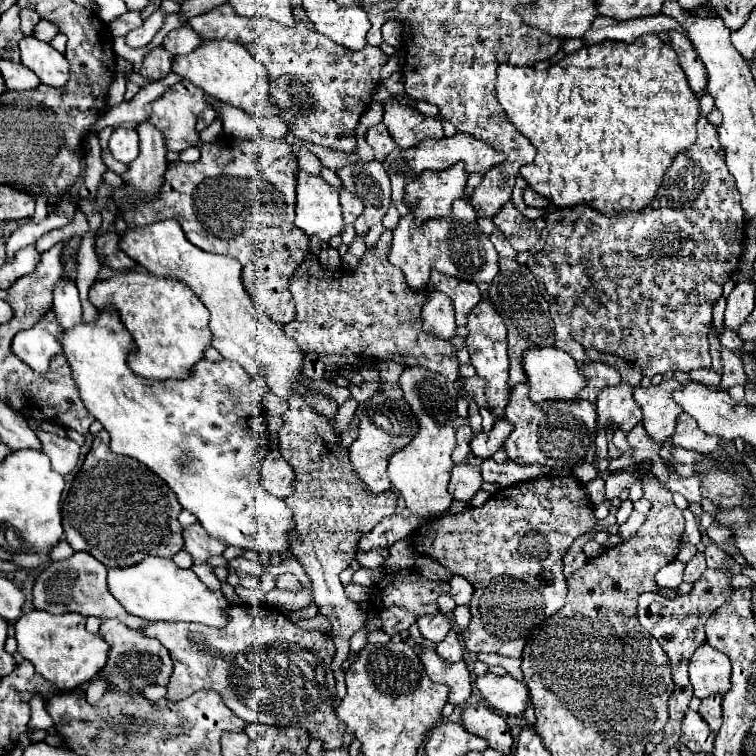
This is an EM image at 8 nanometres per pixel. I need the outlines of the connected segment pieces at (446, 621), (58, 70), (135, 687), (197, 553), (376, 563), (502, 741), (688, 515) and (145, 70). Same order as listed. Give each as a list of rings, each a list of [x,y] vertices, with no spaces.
[[[434,614],[434,616],[422,616],[422,620],[418,620],[418,628],[422,632],[422,636],[430,642],[442,642],[446,638],[446,634],[452,630],[452,622],[446,614]]]
[[[36,38],[20,40],[20,58],[22,64],[28,66],[42,84],[62,88],[70,80],[70,64],[64,54],[54,50],[48,42]]]
[[[106,620],[100,626],[100,634],[104,642],[110,646],[110,654],[106,660],[106,666],[100,670],[100,676],[106,680],[108,688],[130,694],[130,692],[142,692],[146,686],[166,686],[172,674],[172,660],[168,650],[154,638],[130,630],[118,620]]]
[[[192,524],[184,528],[184,550],[192,556],[194,564],[204,564],[210,556],[222,554],[226,544],[208,536],[208,532],[200,524]]]
[[[374,548],[370,552],[358,552],[356,560],[364,568],[380,568],[380,566],[384,566],[384,562],[386,562],[388,556],[390,556],[390,552],[386,548]]]
[[[474,704],[474,706],[466,706],[462,712],[462,726],[484,738],[488,742],[490,748],[500,750],[504,754],[512,752],[512,736],[510,736],[510,728],[506,724],[506,720],[502,716],[498,716],[496,712],[488,710],[482,704]]]
[[[690,508],[684,510],[684,518],[686,518],[686,528],[684,528],[684,536],[682,536],[682,540],[684,540],[684,542],[690,542],[690,544],[698,544],[702,532],[700,532],[698,522],[696,522],[696,518],[694,518],[694,514],[692,514]]]
[[[156,46],[156,48],[152,48],[152,52],[148,52],[144,56],[140,74],[148,80],[160,80],[172,72],[170,66],[172,66],[172,54],[164,46]]]

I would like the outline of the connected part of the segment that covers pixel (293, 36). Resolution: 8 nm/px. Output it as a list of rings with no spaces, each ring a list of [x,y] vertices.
[[[222,4],[206,14],[188,20],[188,26],[200,38],[226,38],[246,46],[258,62],[270,72],[270,102],[278,104],[278,116],[290,126],[290,132],[300,142],[320,144],[340,152],[354,152],[356,126],[360,114],[368,108],[372,92],[380,82],[380,70],[388,56],[366,44],[362,50],[348,50],[334,44],[330,38],[314,32],[302,6],[292,8],[296,26],[286,28],[270,18],[244,18],[234,14],[232,6]]]

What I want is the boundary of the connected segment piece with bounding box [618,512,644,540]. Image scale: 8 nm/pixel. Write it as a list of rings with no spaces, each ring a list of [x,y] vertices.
[[[632,512],[630,518],[622,526],[619,526],[618,533],[623,540],[629,540],[636,534],[636,526],[642,524],[642,522],[636,522],[636,520],[644,520],[644,516],[638,514],[638,512]]]

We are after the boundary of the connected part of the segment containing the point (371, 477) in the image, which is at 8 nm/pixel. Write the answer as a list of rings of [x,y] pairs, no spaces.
[[[374,394],[366,402],[358,404],[356,418],[358,418],[358,436],[350,446],[350,462],[354,466],[354,472],[358,474],[366,492],[374,494],[376,490],[388,490],[390,488],[390,480],[386,474],[388,458],[414,438],[414,434],[418,432],[418,422],[404,400],[390,400],[382,394]]]

